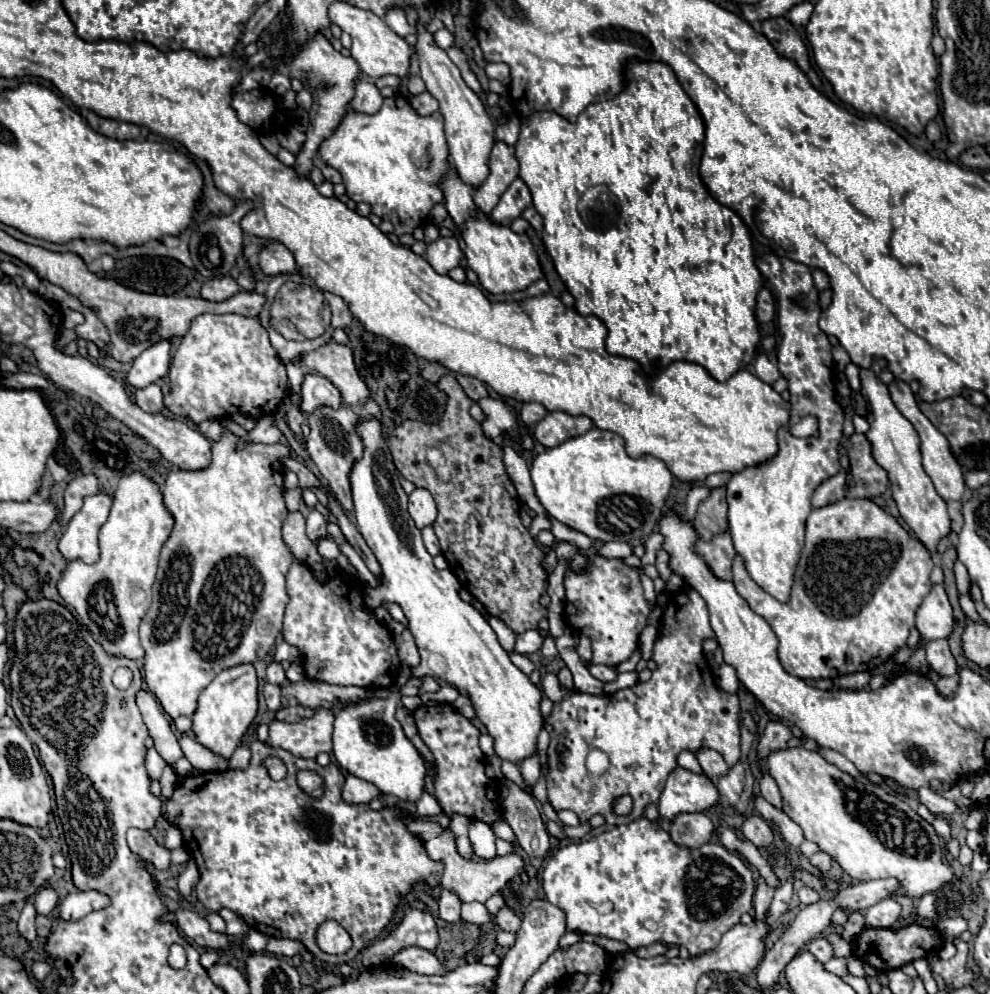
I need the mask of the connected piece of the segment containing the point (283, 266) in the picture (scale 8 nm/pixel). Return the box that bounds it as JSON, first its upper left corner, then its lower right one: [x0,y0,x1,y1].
[260,242,296,276]

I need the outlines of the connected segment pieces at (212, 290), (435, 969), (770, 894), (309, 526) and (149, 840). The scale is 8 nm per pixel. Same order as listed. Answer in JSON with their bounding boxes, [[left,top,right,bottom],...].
[[202,276,240,302],[394,948,448,974],[754,876,776,922],[306,510,328,544],[126,828,170,870]]

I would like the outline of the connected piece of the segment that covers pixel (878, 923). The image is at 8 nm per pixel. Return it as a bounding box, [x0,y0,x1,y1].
[864,898,900,928]

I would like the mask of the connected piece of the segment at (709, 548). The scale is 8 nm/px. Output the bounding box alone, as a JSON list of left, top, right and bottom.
[696,534,736,580]

